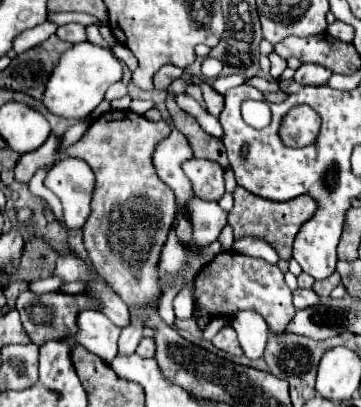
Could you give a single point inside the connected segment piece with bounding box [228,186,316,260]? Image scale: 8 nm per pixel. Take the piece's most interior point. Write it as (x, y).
(276, 222)

